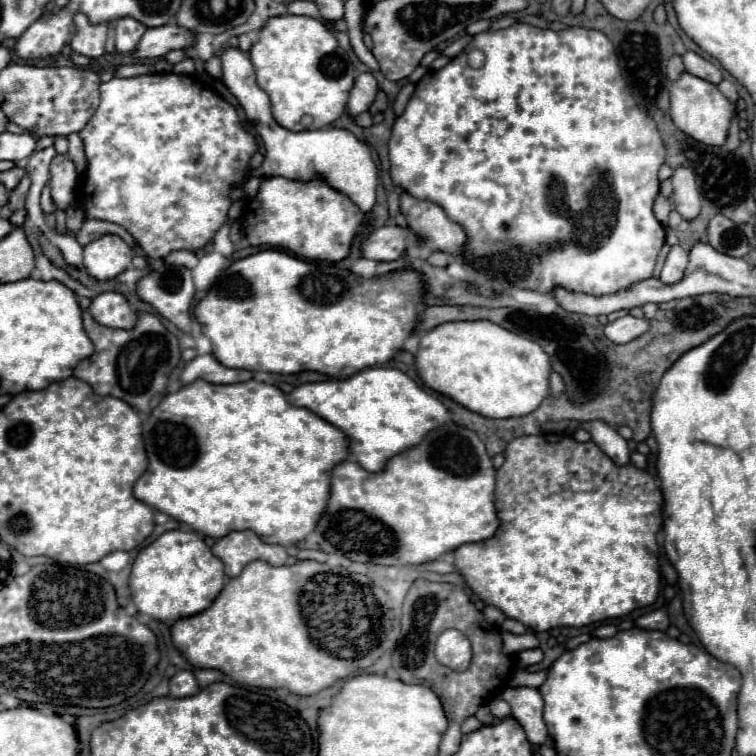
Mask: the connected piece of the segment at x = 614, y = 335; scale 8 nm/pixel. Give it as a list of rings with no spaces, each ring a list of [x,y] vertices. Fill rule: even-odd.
[[[627,315],[627,317],[621,317],[621,319],[605,325],[605,337],[609,341],[621,345],[621,343],[629,343],[629,341],[637,339],[647,329],[649,329],[647,319],[637,319],[633,315]]]

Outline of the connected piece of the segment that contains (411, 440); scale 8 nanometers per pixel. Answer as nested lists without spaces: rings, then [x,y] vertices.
[[[369,367],[347,379],[303,383],[287,399],[341,429],[349,441],[349,453],[367,471],[381,471],[389,457],[417,445],[431,429],[449,421],[449,411],[439,399],[421,389],[403,371],[391,367]]]

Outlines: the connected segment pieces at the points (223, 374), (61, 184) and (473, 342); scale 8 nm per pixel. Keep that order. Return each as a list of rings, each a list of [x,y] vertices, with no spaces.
[[[197,355],[189,361],[181,373],[181,383],[189,385],[195,379],[205,379],[209,383],[243,383],[253,377],[253,371],[229,369],[221,365],[213,355]]]
[[[55,155],[55,159],[51,161],[51,195],[53,201],[59,209],[67,209],[69,203],[75,197],[75,187],[77,187],[77,169],[73,165],[73,161],[69,159],[69,155]]]
[[[449,321],[427,331],[415,353],[419,379],[483,417],[521,417],[535,411],[549,393],[549,355],[533,341],[491,321]]]

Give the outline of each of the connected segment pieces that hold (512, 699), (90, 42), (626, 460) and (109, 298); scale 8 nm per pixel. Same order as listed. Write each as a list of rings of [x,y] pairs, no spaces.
[[[505,687],[495,697],[505,699],[511,705],[513,717],[523,725],[527,739],[535,747],[543,747],[547,743],[547,725],[543,721],[543,697],[537,689],[529,687]]]
[[[77,13],[73,17],[73,23],[75,23],[75,35],[71,39],[71,49],[81,55],[87,55],[87,57],[101,57],[105,37],[109,31],[109,23],[95,25],[83,13]]]
[[[589,421],[583,423],[583,429],[587,429],[593,437],[593,441],[617,463],[617,465],[629,465],[631,463],[631,453],[627,447],[627,441],[609,425],[601,421]]]
[[[105,291],[91,301],[89,313],[95,321],[113,329],[131,329],[135,325],[135,311],[121,293]]]

